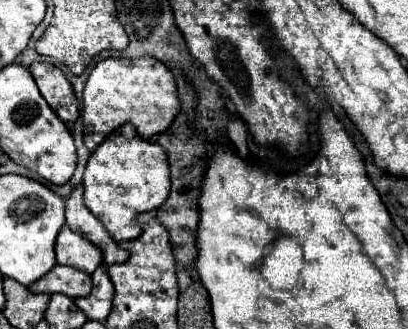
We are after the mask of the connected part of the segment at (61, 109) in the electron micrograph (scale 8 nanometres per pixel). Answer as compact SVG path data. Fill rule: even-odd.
M46 61L32 63L30 73L34 81L38 83L38 89L42 97L48 101L48 105L54 109L54 113L64 121L64 123L74 123L78 119L78 101L72 91L72 85L64 77L64 73Z

